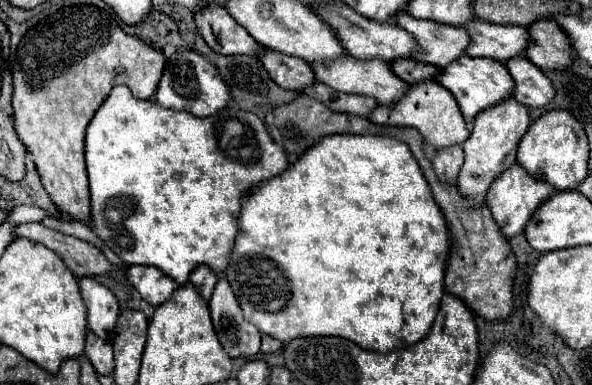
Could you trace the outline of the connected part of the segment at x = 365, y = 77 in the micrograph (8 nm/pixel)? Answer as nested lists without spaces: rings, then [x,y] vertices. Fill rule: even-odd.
[[[346,56],[346,60],[338,60],[338,64],[312,64],[316,80],[328,84],[330,88],[344,92],[344,94],[360,94],[360,96],[372,96],[382,106],[396,104],[406,92],[408,84],[398,80],[398,76],[392,72],[390,64],[382,64],[380,60],[354,60],[352,56]]]

